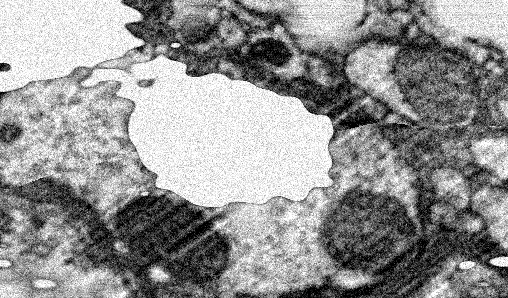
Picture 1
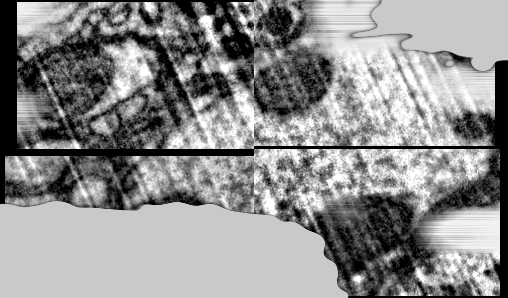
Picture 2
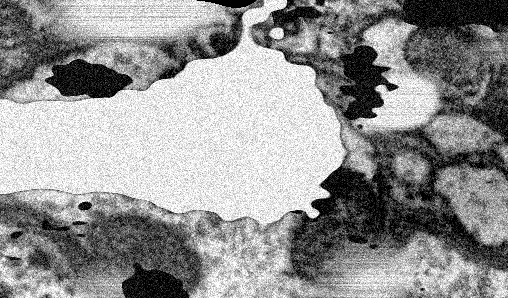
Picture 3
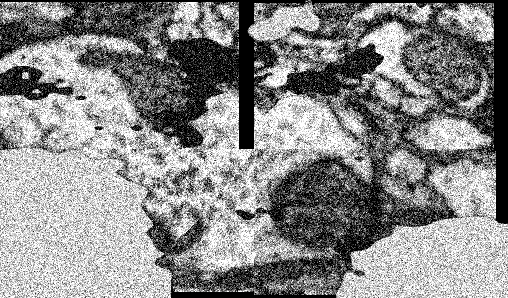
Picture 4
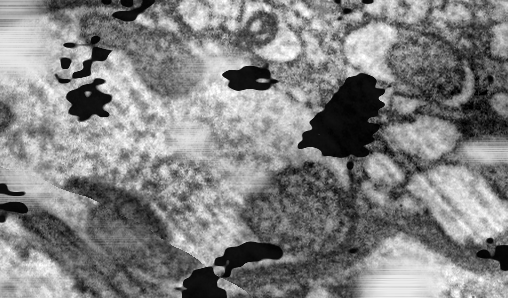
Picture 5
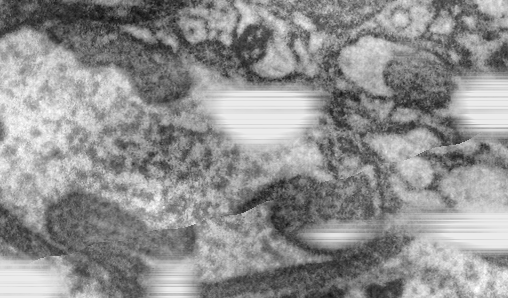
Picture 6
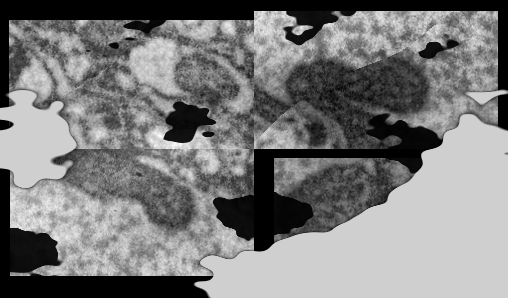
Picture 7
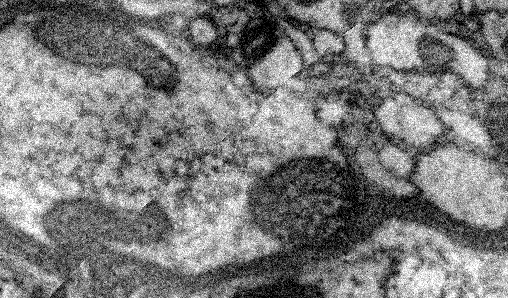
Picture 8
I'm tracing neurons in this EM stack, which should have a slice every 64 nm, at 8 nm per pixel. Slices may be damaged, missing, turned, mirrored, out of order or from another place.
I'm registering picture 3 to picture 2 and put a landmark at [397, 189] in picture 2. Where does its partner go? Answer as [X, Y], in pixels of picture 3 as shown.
[106, 210]

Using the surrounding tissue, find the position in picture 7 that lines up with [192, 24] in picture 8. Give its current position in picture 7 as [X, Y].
[197, 151]

